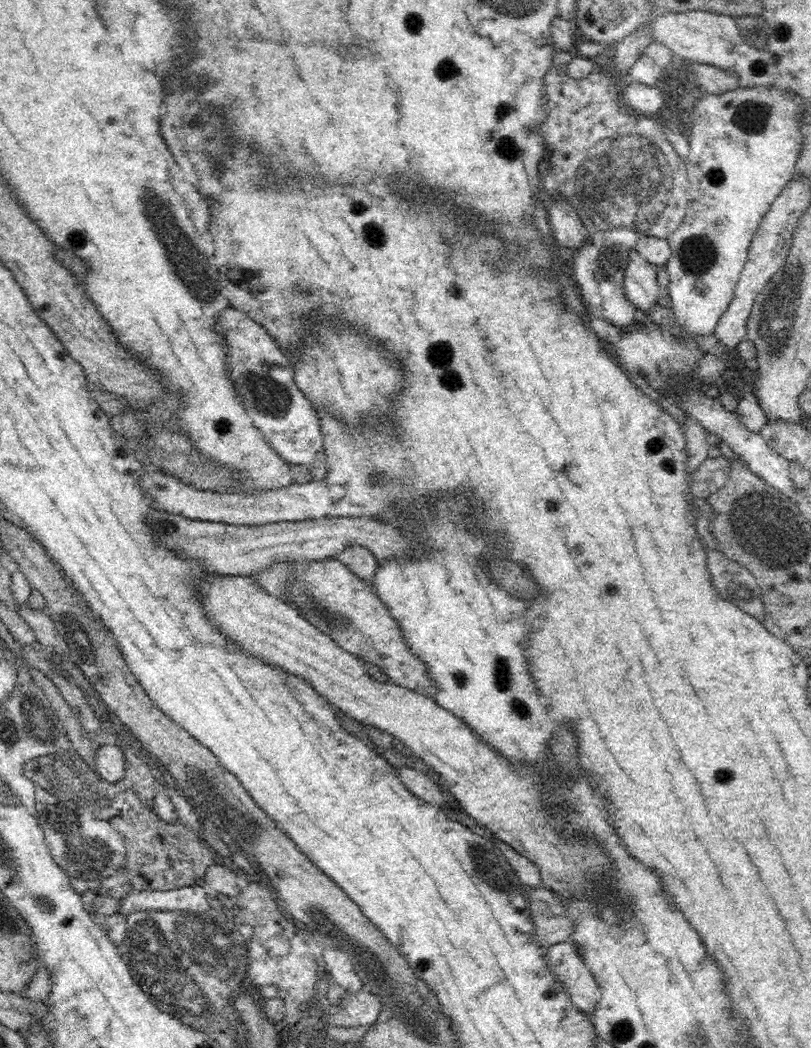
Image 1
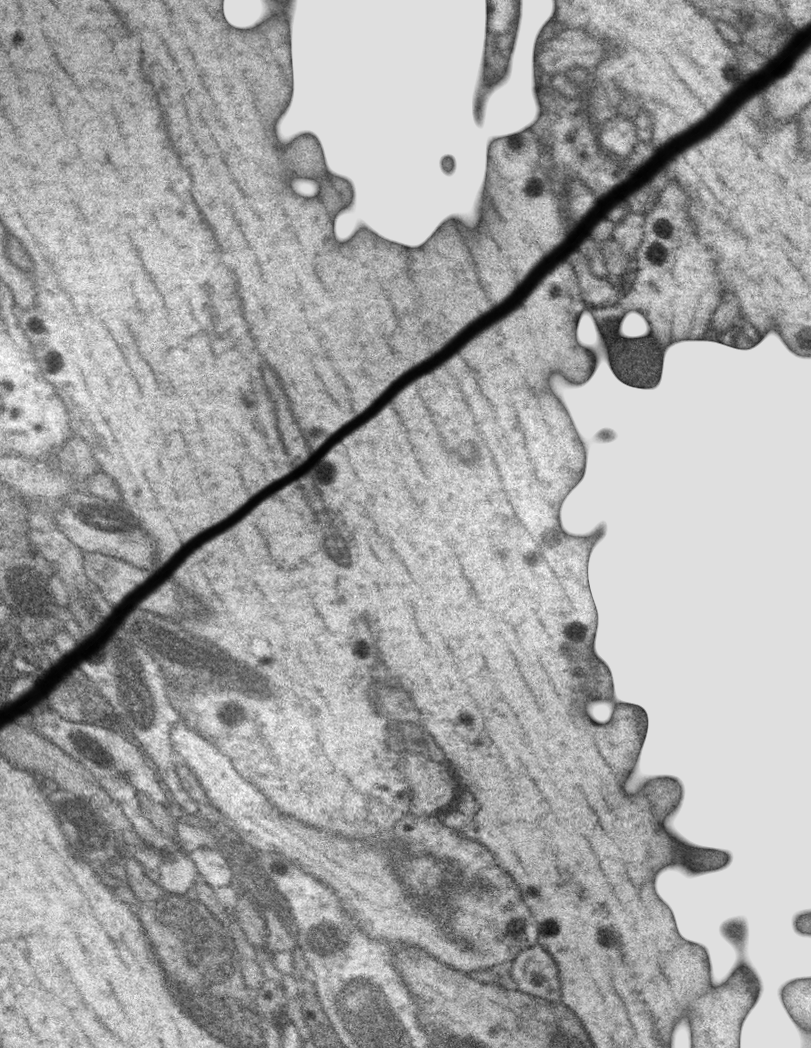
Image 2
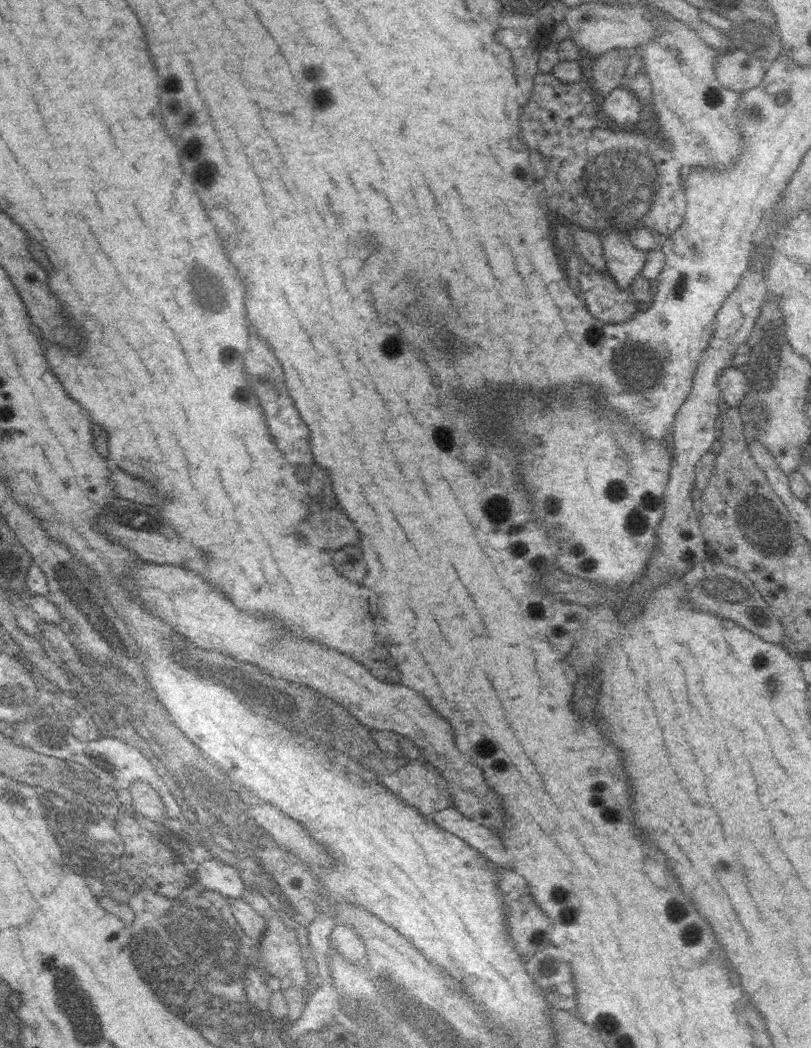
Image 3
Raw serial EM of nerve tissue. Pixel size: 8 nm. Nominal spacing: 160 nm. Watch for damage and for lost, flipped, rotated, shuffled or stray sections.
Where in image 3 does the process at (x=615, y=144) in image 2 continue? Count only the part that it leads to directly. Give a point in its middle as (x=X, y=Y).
(x=622, y=108)

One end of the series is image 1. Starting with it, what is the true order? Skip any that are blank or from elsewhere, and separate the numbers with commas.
1, 3, 2

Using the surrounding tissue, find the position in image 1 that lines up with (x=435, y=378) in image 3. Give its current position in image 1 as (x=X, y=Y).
(x=435, y=378)

